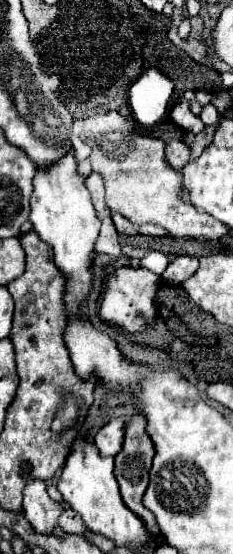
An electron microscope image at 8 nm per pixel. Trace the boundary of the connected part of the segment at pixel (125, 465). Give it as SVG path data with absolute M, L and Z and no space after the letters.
M135 413L127 419L127 429L125 429L125 435L123 435L123 449L119 451L119 455L115 455L115 475L117 475L117 483L121 487L121 497L123 497L125 505L147 523L147 527L151 529L151 533L155 537L159 537L155 517L141 503L141 497L143 497L143 493L147 489L147 483L149 483L149 471L151 471L153 457L155 457L155 445L151 441L151 437L147 435L147 425L143 421L143 415Z

